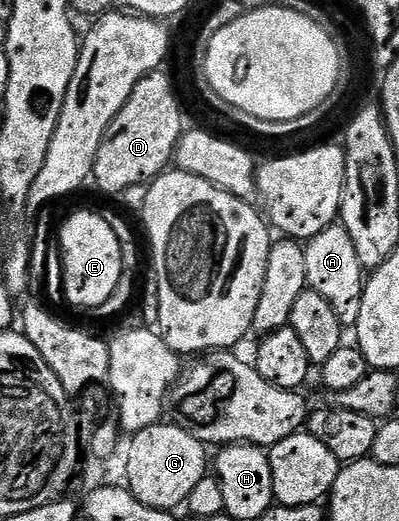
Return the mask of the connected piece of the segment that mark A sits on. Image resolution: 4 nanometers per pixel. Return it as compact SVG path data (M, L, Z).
M332 225L321 233L317 233L305 243L305 273L307 285L325 301L329 301L329 309L337 313L337 321L344 329L353 329L357 325L357 317L361 317L361 301L363 300L363 284L365 268L357 261L357 249L353 249L353 237L341 225Z

